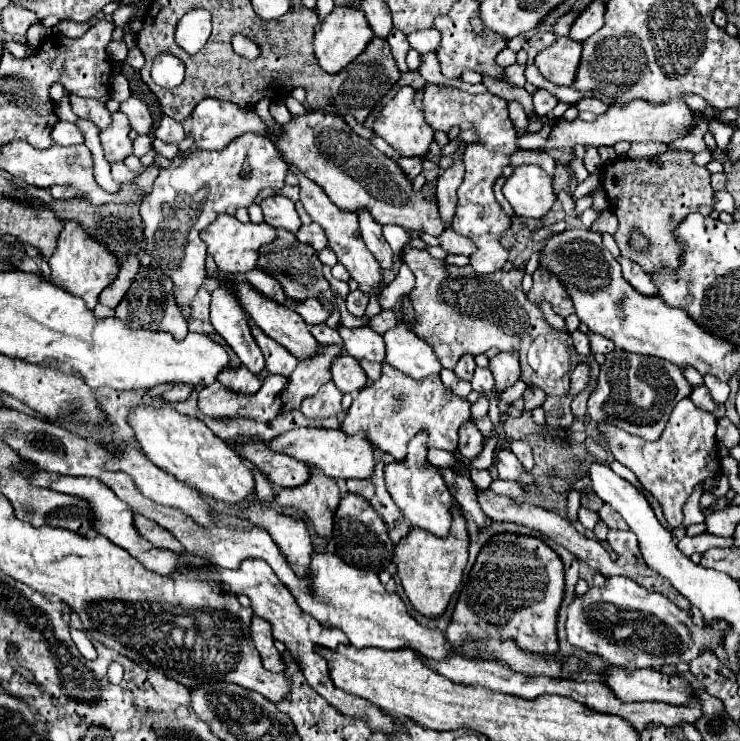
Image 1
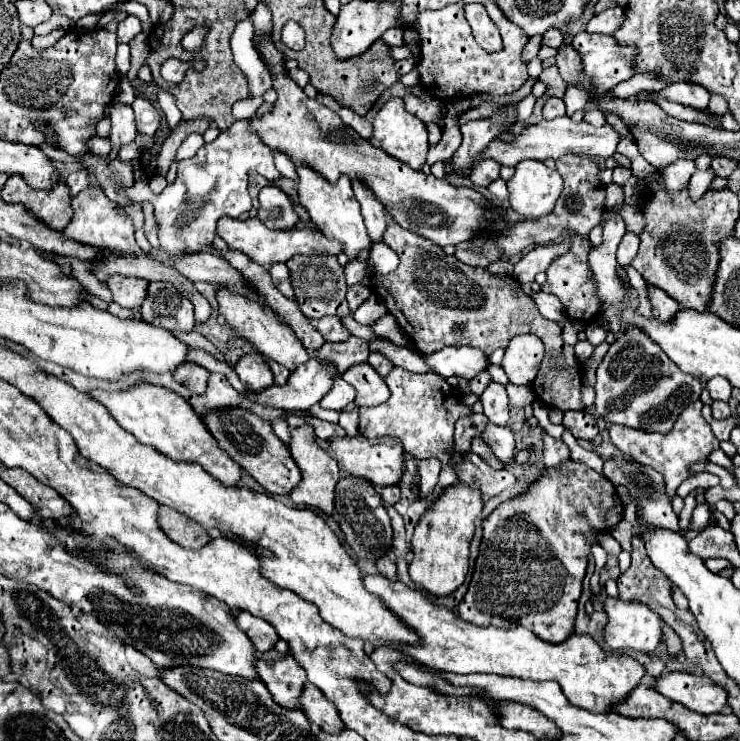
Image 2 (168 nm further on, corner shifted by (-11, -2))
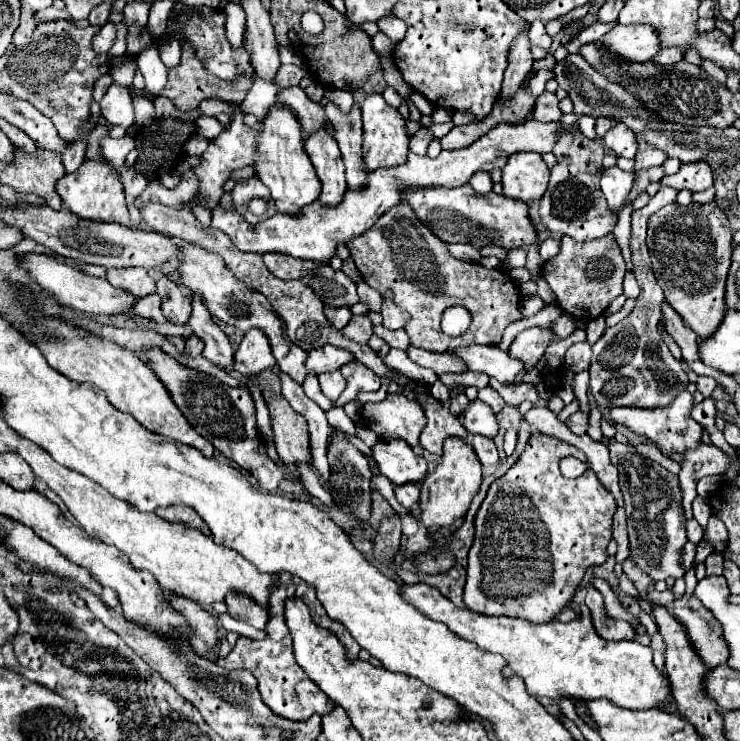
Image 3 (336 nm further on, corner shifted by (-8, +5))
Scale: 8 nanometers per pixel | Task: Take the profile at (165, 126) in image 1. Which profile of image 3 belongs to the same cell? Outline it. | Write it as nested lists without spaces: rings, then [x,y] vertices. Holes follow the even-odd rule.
[[[154,44],[148,46],[146,52],[142,52],[142,56],[136,58],[136,64],[144,76],[146,92],[160,92],[160,88],[164,88],[164,84],[166,84],[168,68],[162,64],[162,60],[158,56],[158,48]]]

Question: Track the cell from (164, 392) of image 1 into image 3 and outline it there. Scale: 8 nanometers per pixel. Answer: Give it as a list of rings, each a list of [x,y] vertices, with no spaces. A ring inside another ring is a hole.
[[[190,334],[190,336],[186,338],[186,354],[188,354],[190,358],[200,356],[202,348],[204,348],[204,342],[202,342],[202,340],[200,340],[196,334]]]

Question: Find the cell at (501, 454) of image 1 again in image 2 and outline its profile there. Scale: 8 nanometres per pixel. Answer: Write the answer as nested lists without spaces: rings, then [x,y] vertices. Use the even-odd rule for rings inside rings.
[[[489,423],[481,437],[491,447],[493,455],[505,467],[513,465],[513,459],[515,459],[515,439],[513,439],[513,433],[507,427],[497,427],[497,425]]]

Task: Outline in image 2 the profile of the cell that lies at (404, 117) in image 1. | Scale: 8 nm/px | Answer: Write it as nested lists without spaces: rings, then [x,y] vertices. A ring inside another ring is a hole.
[[[391,97],[381,107],[381,111],[377,113],[377,117],[373,121],[373,135],[369,141],[375,143],[375,147],[381,147],[383,151],[387,151],[391,157],[407,163],[411,169],[421,169],[425,165],[425,157],[429,151],[427,127],[417,115],[413,115],[405,109],[405,103],[401,97]]]

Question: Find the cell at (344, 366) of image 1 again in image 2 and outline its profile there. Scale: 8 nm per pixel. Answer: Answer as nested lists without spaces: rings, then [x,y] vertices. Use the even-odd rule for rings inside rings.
[[[359,363],[351,369],[347,369],[341,375],[349,385],[355,387],[357,397],[355,403],[359,407],[371,407],[371,405],[379,405],[383,401],[389,399],[389,387],[385,385],[385,381],[373,371],[373,367],[369,367],[369,363]]]

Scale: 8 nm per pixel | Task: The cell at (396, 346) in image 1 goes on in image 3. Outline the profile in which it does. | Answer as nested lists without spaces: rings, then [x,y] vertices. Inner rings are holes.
[[[474,344],[468,348],[458,348],[456,354],[470,370],[484,372],[490,378],[496,378],[500,384],[514,384],[516,376],[524,370],[520,360],[512,360],[512,356],[508,356],[508,352],[500,350],[498,346]]]

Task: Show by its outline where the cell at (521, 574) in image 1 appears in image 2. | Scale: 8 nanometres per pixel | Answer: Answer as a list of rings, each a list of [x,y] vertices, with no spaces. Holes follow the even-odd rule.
[[[573,461],[563,463],[559,469],[547,469],[525,495],[501,503],[483,521],[481,551],[475,561],[469,591],[457,607],[459,617],[483,627],[529,627],[529,631],[547,643],[563,643],[573,633],[577,601],[581,597],[581,583],[595,531],[609,531],[621,521],[621,513],[623,503],[613,483],[593,469]]]

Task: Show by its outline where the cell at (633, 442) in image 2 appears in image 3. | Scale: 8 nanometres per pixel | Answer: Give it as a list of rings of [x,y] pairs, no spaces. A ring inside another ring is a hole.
[[[680,392],[668,408],[612,408],[610,410],[610,420],[628,426],[636,434],[646,436],[652,440],[664,454],[668,452],[684,452],[686,448],[696,448],[702,436],[702,426],[690,418],[692,410],[692,394],[690,392]]]

